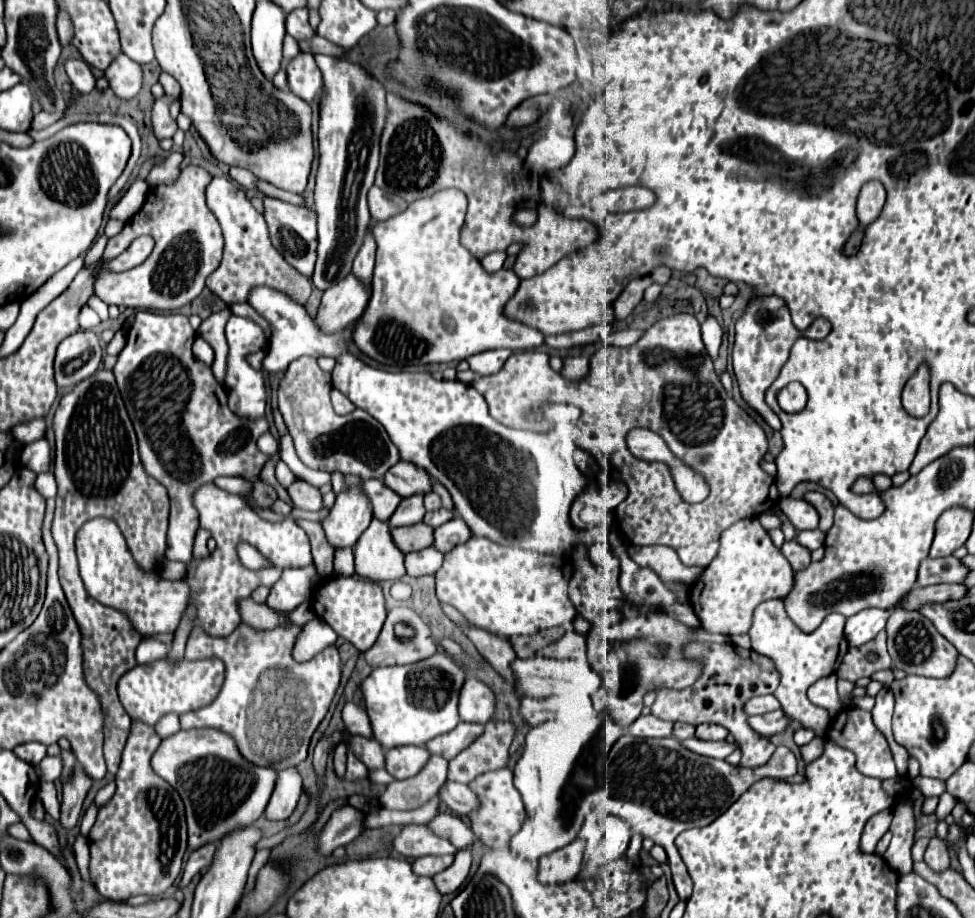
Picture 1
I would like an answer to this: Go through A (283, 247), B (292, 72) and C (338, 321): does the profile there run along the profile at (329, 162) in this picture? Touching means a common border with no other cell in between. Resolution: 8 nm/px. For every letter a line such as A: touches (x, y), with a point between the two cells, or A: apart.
A: touches (317, 241)
B: touches (320, 70)
C: touches (337, 282)

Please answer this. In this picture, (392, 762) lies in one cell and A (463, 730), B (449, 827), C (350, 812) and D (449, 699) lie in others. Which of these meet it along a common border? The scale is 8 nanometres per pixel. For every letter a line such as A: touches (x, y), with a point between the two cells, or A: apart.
A: touches (427, 750)
B: apart
C: apart
D: touches (405, 745)

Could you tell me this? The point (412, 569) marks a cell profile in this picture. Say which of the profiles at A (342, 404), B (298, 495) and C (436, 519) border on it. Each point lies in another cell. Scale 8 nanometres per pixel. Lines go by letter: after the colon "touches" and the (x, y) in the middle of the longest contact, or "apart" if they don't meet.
A: apart
B: apart
C: apart

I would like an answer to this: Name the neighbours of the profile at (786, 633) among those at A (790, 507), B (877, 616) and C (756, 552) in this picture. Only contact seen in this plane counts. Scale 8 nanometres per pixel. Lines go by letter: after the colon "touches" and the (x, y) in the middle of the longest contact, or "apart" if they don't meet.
A: apart
B: touches (844, 633)
C: touches (755, 610)

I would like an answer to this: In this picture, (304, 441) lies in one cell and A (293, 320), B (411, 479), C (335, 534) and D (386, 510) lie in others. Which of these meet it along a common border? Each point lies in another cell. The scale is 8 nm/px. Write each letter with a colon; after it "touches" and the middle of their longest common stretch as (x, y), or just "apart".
A: touches (299, 357)
B: touches (390, 467)
C: touches (354, 475)
D: touches (372, 478)

